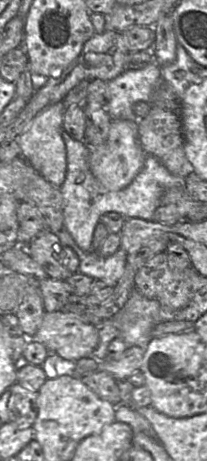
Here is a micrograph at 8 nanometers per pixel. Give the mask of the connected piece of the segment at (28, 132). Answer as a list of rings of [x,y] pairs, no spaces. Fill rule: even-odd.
[[[62,101],[42,110],[18,136],[22,157],[27,160],[48,182],[60,188],[67,172],[67,156],[61,135],[65,106]]]

